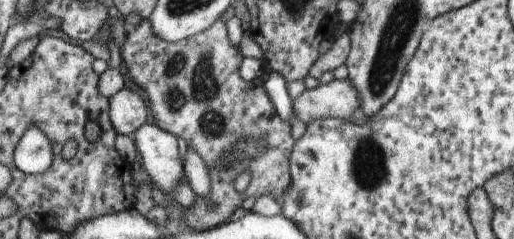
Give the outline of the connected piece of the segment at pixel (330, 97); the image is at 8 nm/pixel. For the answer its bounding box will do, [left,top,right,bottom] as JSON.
[291,78,361,125]

